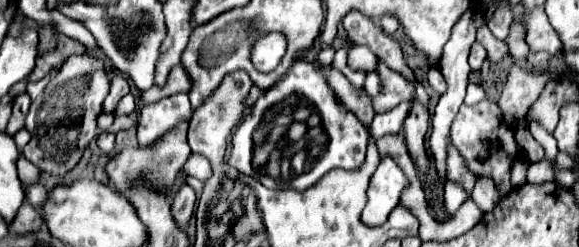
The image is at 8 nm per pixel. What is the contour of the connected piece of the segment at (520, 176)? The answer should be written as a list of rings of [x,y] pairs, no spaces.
[[[519,158],[519,161],[515,163],[515,168],[511,170],[511,180],[513,185],[518,187],[526,183],[527,170],[530,166],[530,161],[527,159]]]

